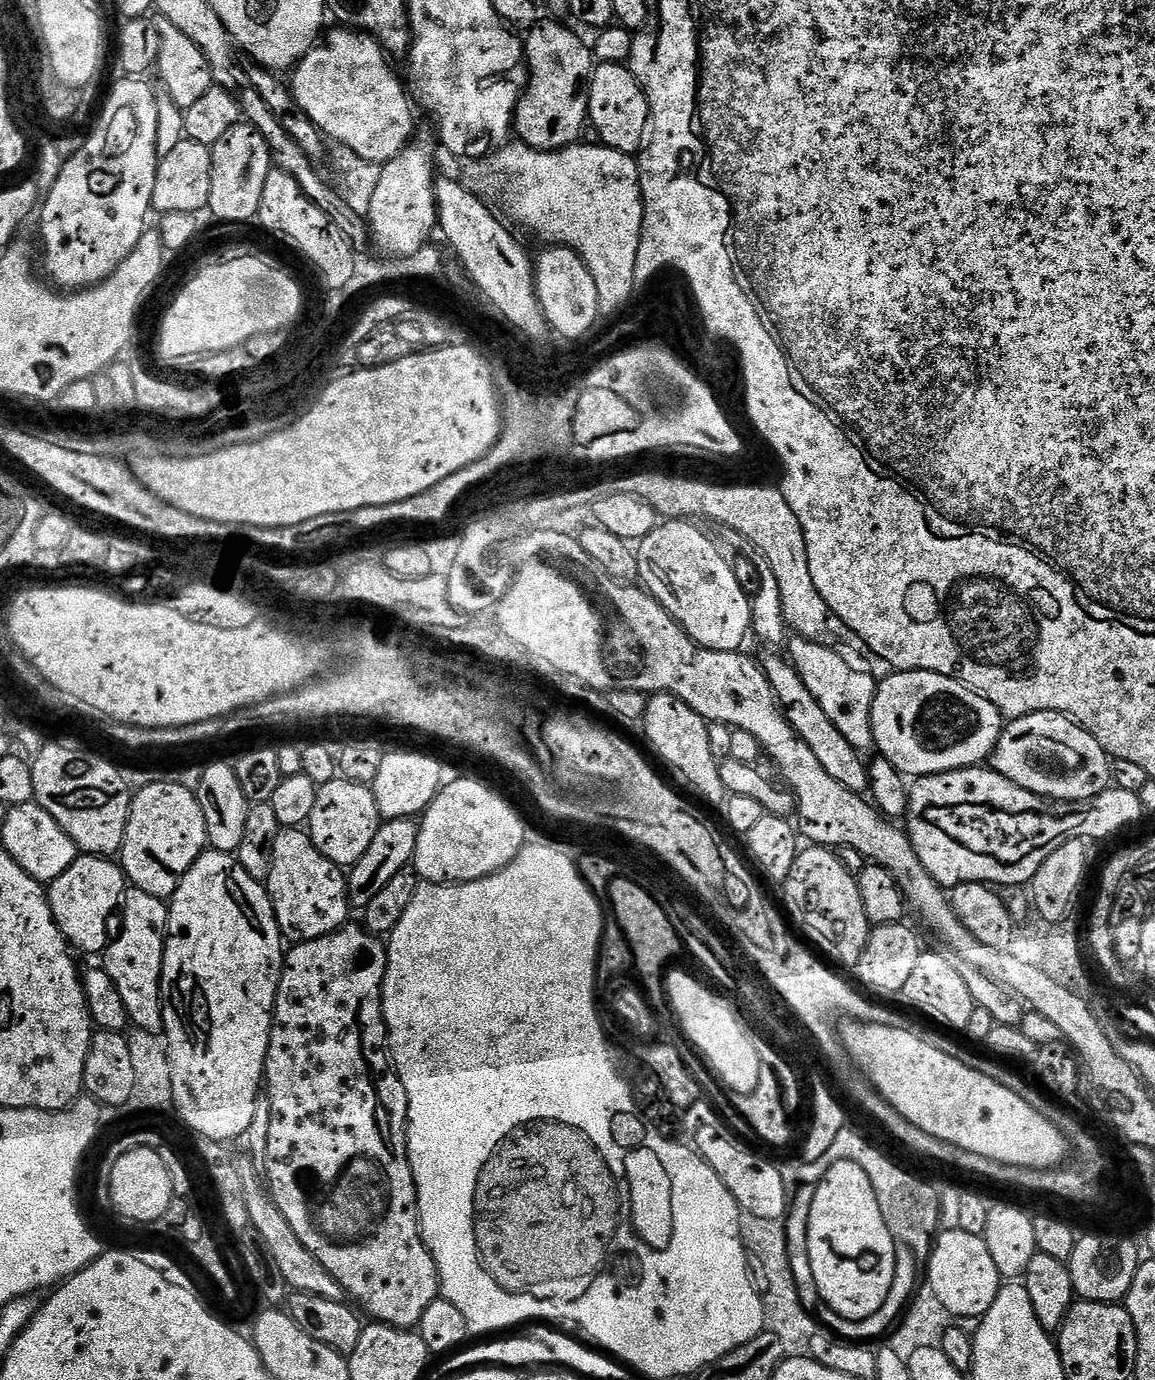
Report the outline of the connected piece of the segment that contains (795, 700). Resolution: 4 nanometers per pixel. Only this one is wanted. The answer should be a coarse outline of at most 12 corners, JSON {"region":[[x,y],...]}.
{"region":[[785,657],[762,667],[788,721],[832,778],[870,788],[857,745],[822,710]]}

